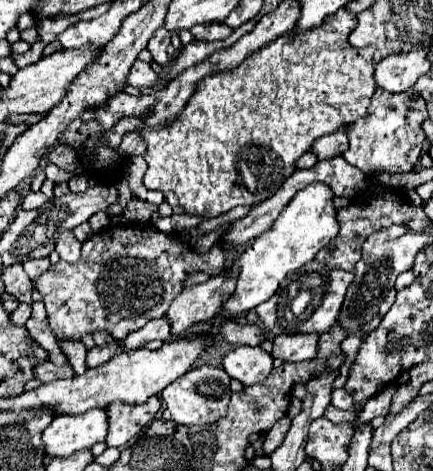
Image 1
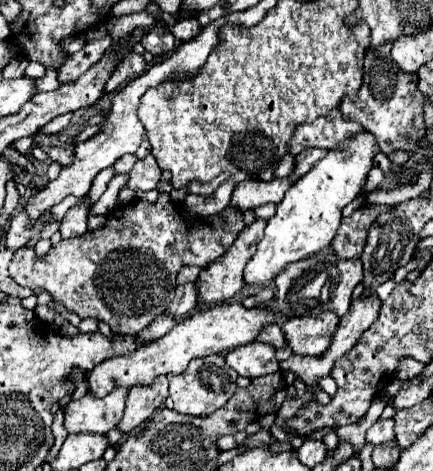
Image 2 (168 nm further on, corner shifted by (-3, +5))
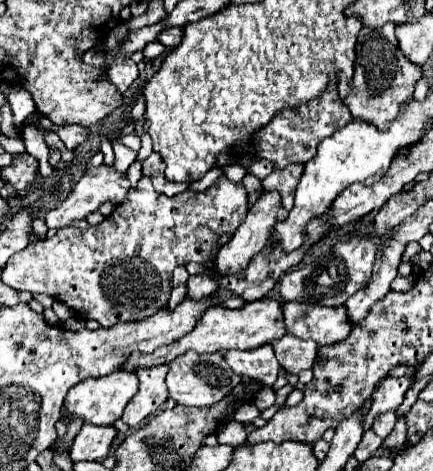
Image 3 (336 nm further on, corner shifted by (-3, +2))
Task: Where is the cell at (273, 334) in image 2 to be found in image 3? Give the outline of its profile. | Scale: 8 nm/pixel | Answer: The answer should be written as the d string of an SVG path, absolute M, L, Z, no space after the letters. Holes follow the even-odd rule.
M284 335L282 339L276 339L270 343L276 351L278 363L292 375L298 375L302 369L312 369L316 361L318 347L312 341Z

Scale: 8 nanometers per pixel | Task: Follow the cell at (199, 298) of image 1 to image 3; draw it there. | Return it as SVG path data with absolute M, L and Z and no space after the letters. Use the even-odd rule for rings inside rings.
M266 191L254 203L254 207L248 211L244 223L234 231L232 239L226 245L222 245L222 249L220 249L220 253L216 257L216 271L220 275L230 277L230 275L236 275L236 273L244 273L248 269L250 259L254 255L258 255L268 245L268 235L270 235L270 231L272 231L272 227L276 223L276 211L278 211L278 207L280 207L280 195L278 195L278 191Z

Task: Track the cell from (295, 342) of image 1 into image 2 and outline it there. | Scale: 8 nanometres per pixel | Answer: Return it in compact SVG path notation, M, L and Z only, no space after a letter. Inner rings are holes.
M322 312L320 316L292 316L282 330L294 354L320 356L332 342L338 320L340 318L334 312Z

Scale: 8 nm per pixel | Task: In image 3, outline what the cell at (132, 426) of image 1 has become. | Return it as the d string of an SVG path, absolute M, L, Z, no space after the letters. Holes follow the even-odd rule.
M168 365L136 371L140 379L140 389L122 415L122 421L128 427L138 427L148 415L152 415L168 399L168 389L164 381L166 373L168 373Z

